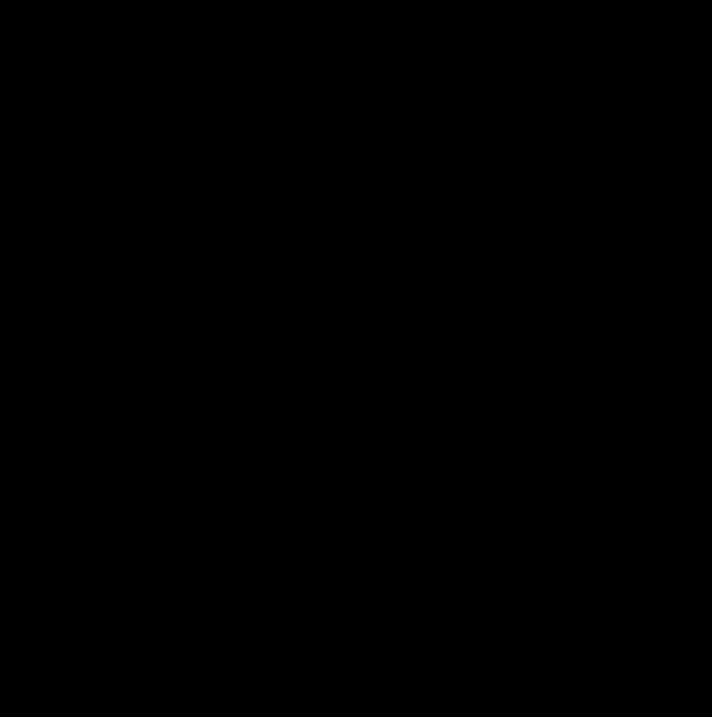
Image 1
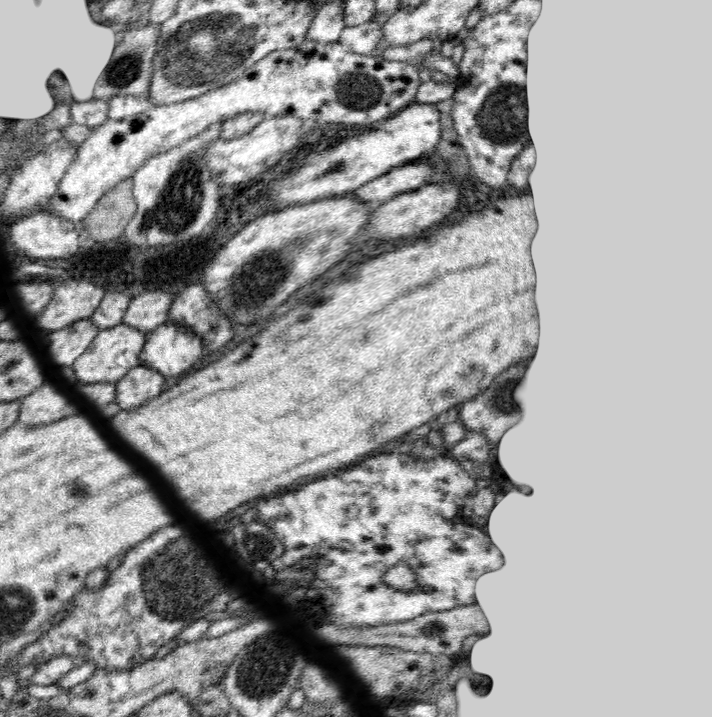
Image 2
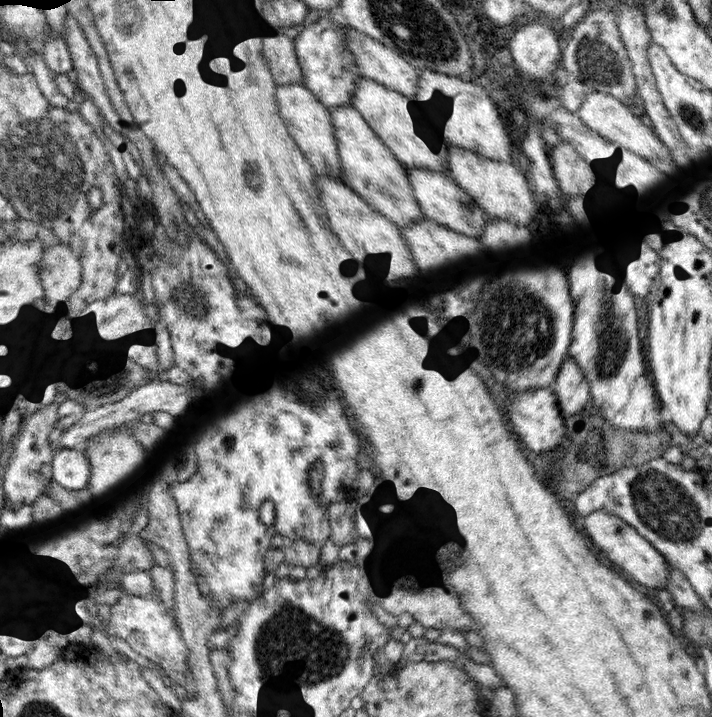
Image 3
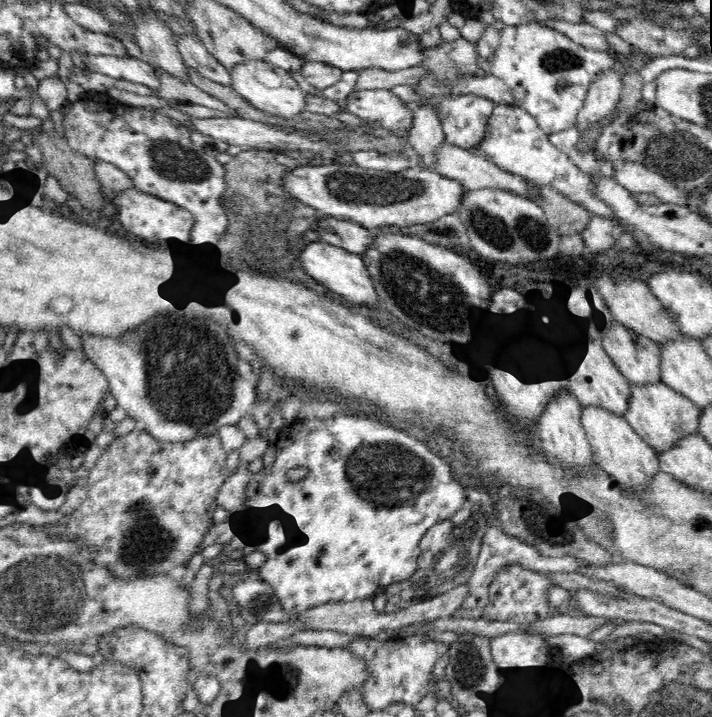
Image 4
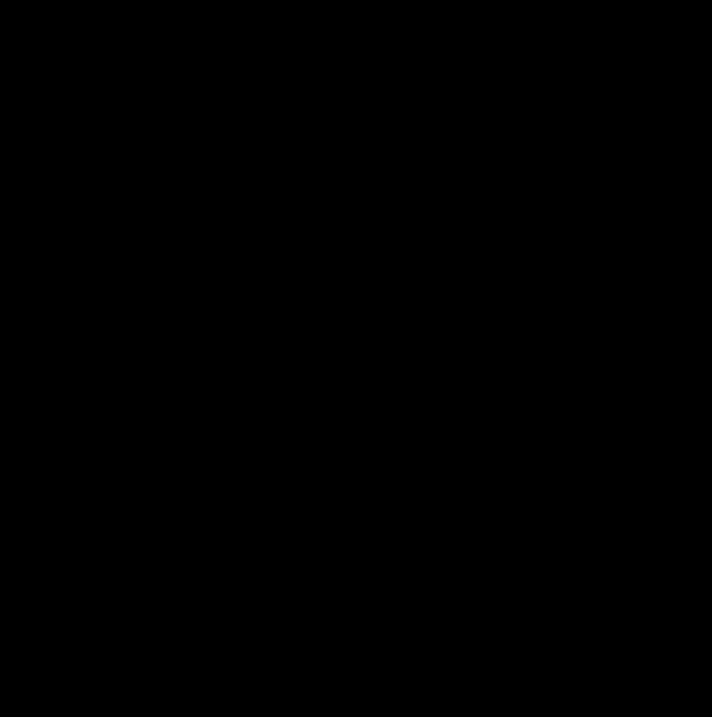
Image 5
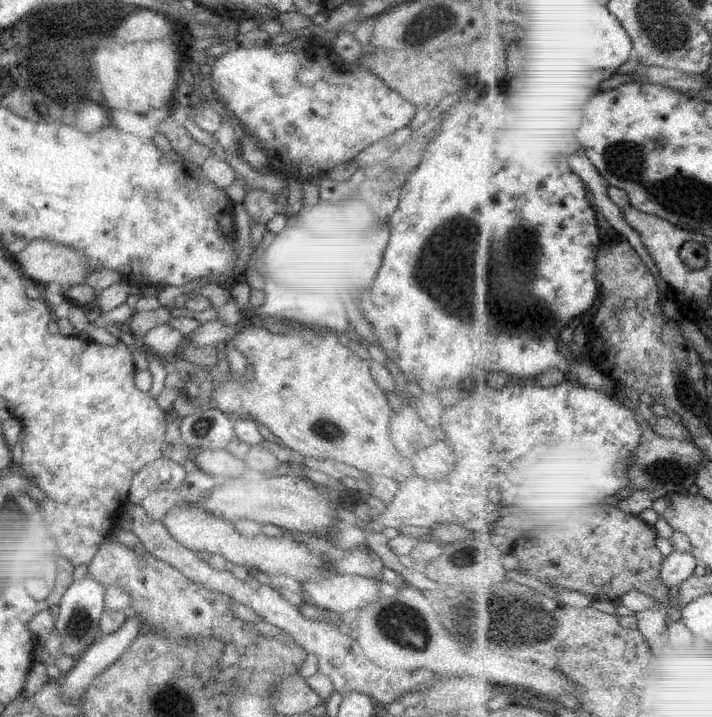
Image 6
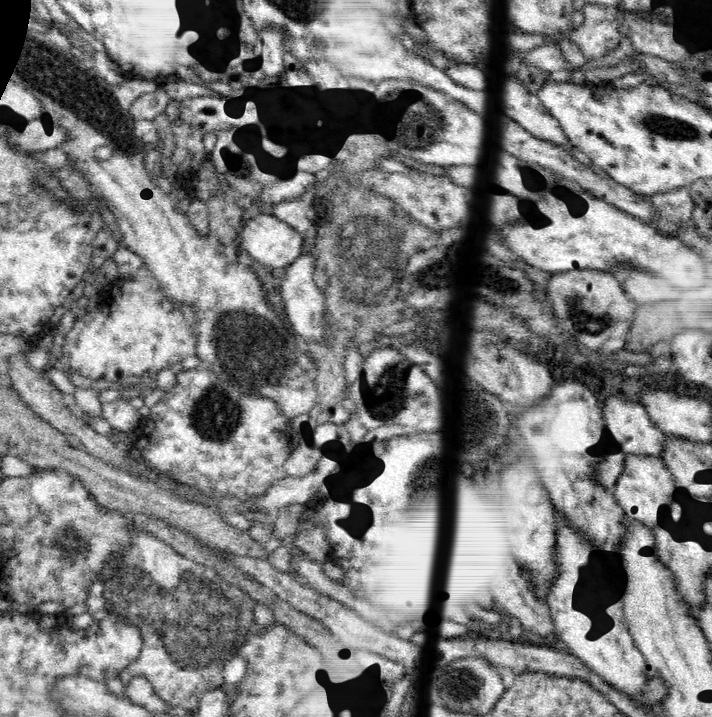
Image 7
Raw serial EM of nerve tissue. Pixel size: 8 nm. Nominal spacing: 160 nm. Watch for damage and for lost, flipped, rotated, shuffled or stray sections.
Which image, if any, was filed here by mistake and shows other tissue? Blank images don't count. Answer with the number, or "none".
6

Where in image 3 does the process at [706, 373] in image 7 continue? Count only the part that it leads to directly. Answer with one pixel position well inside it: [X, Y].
[572, 174]

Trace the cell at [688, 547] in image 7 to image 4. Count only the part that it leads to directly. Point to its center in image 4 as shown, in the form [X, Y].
[658, 416]

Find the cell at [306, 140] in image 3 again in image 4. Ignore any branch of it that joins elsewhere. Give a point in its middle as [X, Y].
[691, 462]

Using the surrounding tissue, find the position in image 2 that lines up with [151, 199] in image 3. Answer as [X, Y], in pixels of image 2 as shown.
[97, 619]

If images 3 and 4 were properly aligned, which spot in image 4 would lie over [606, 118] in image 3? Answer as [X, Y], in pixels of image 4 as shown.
[630, 174]

